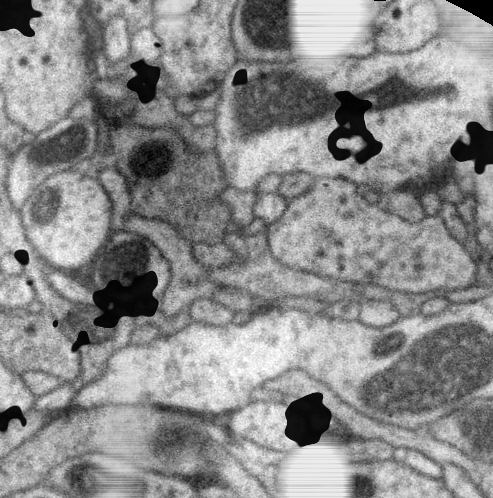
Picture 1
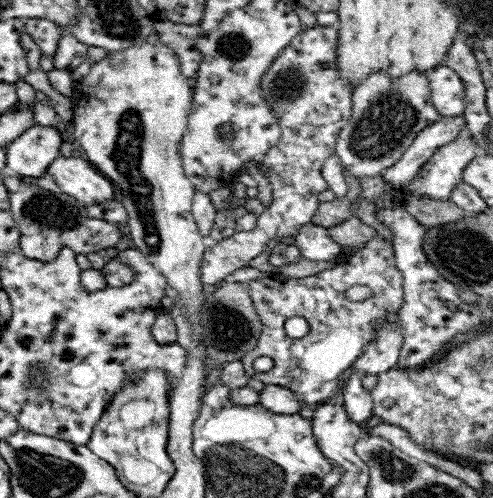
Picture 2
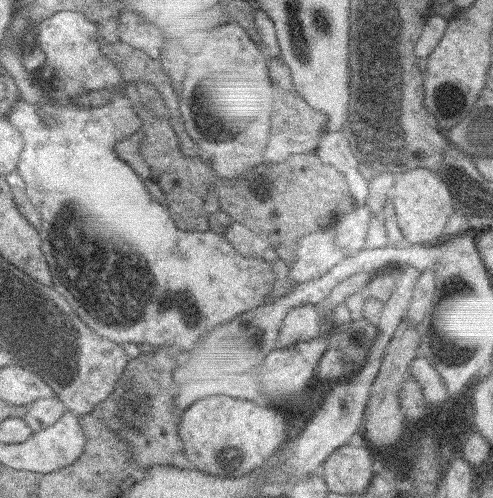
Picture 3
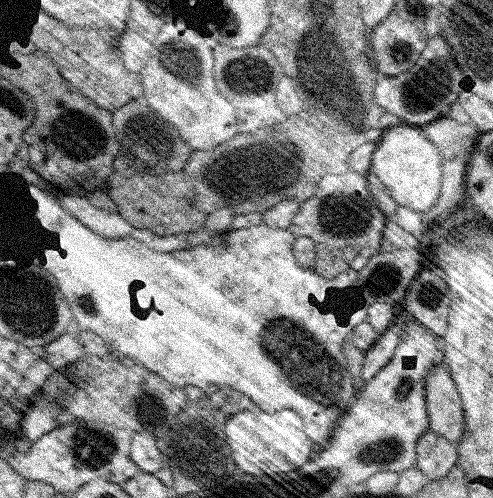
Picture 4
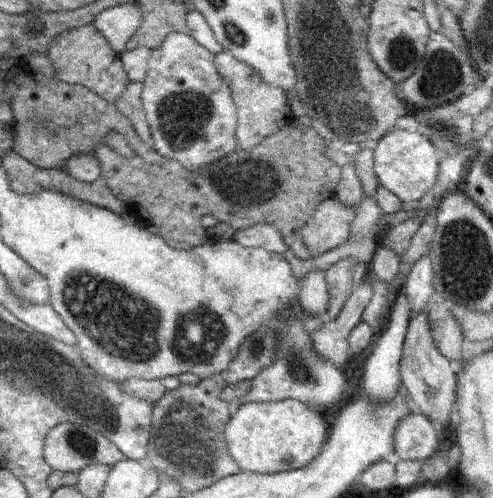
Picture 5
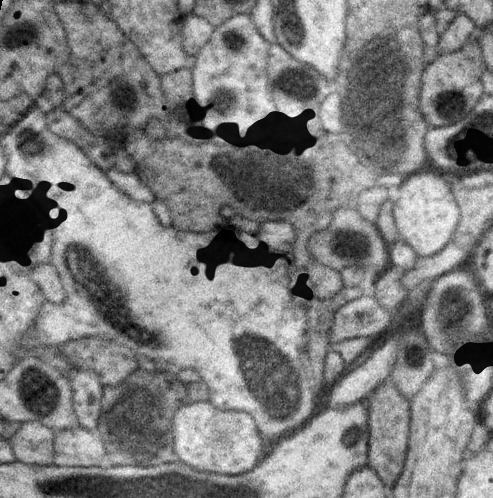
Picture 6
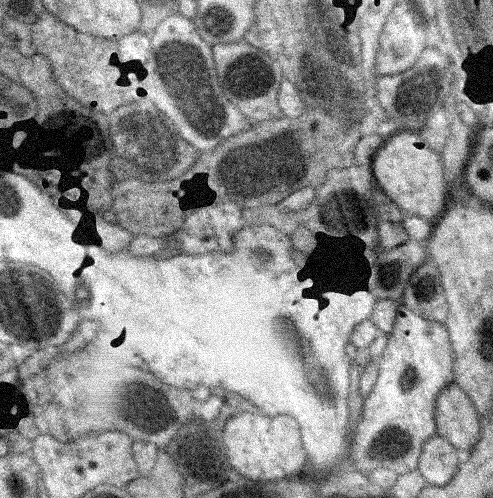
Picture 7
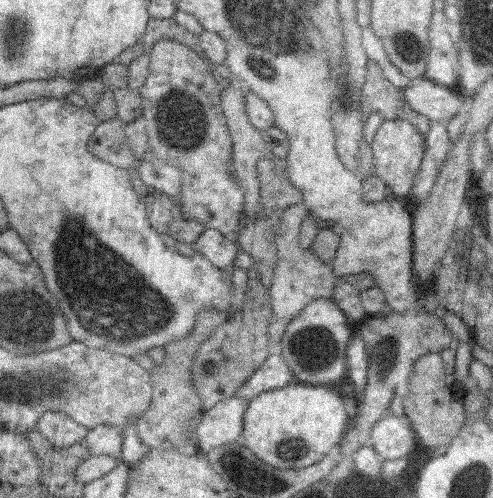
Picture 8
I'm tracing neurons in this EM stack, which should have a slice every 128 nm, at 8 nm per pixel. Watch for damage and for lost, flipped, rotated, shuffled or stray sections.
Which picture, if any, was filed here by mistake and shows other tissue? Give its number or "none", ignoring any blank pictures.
2

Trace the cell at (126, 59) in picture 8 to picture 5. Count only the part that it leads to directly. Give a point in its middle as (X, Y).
(161, 16)

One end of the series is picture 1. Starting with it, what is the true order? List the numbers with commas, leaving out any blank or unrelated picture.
1, 8, 3, 5, 6, 4, 7

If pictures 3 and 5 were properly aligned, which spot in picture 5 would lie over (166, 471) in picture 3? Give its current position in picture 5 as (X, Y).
(230, 485)

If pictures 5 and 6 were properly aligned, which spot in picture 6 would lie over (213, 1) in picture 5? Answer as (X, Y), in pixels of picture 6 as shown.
(285, 2)

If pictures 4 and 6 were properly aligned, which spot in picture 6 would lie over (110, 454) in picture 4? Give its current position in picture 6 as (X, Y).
(58, 407)

